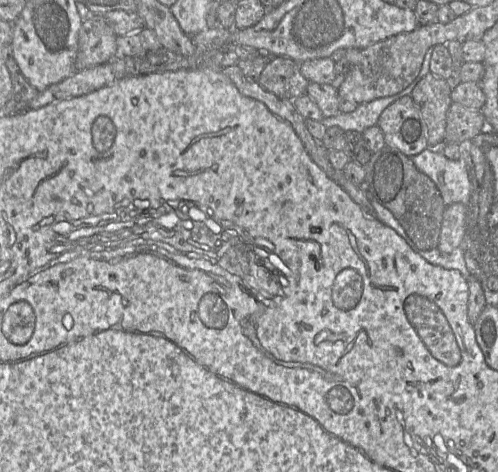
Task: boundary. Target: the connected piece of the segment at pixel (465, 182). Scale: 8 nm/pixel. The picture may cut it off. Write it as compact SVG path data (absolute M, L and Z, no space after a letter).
M426 148L410 158L436 184L445 206L463 203L468 207L472 185L463 160L450 160L439 148Z

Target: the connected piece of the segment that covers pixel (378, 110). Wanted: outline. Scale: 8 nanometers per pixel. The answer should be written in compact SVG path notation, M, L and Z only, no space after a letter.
M431 51L427 52L423 61L422 70L414 81L401 92L377 98L357 106L352 112L339 113L337 116L324 117L322 123L325 127L337 126L344 131L356 131L362 133L369 127L377 125L381 113L392 103L411 94L417 83L430 72Z

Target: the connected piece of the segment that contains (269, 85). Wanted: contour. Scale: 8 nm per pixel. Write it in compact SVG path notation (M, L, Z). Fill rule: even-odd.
M283 56L270 57L261 72L258 83L267 91L281 99L293 101L295 98L306 94L309 81L301 74L300 63Z

